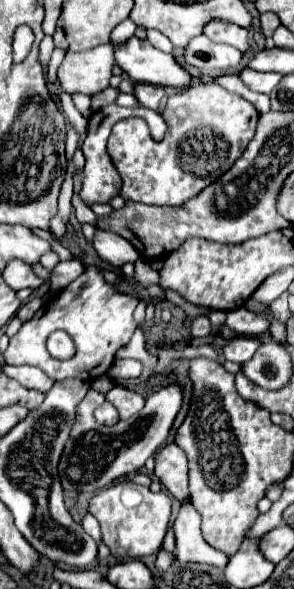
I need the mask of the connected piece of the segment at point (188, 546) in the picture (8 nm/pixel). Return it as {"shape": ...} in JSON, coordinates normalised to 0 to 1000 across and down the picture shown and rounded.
{"shape":[[[622,852],[595,879],[595,910],[602,910],[602,951],[616,954],[704,954],[745,964],[765,964],[779,944],[724,927],[711,927],[684,910],[684,876],[650,859]]]}

